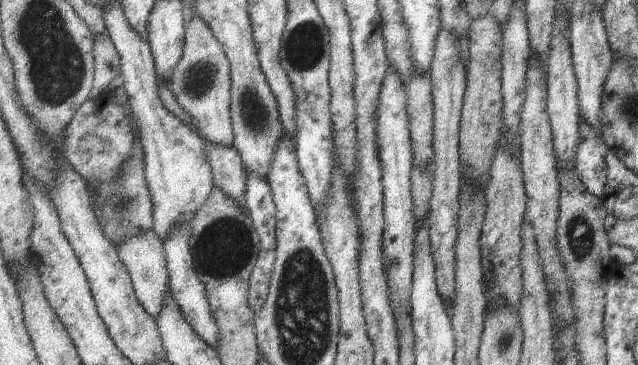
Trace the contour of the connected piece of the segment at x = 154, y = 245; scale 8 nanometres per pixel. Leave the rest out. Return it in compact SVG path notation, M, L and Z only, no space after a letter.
M150 229L150 231L138 233L138 235L130 235L124 241L118 241L117 251L121 256L121 260L129 268L130 275L133 276L133 284L138 301L151 316L158 317L162 313L162 309L164 309L166 295L171 293L165 241L158 237L156 231Z

